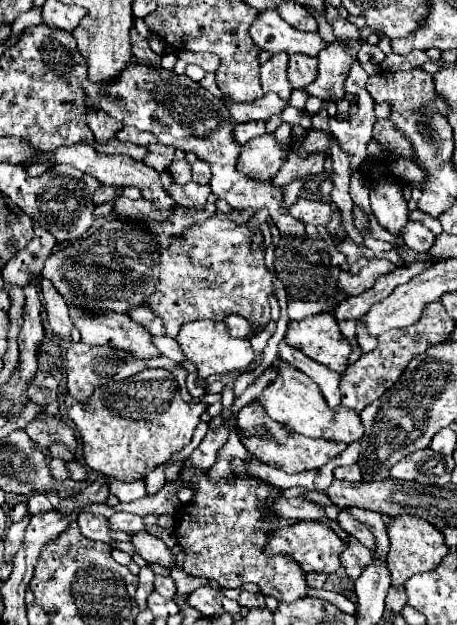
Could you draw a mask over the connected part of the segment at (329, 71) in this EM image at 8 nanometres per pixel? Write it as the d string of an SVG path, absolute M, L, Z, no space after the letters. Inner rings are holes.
M337 41L325 47L325 53L319 53L319 75L303 91L315 95L323 101L339 101L345 97L343 83L349 73L349 67L355 61L357 45L361 41Z

